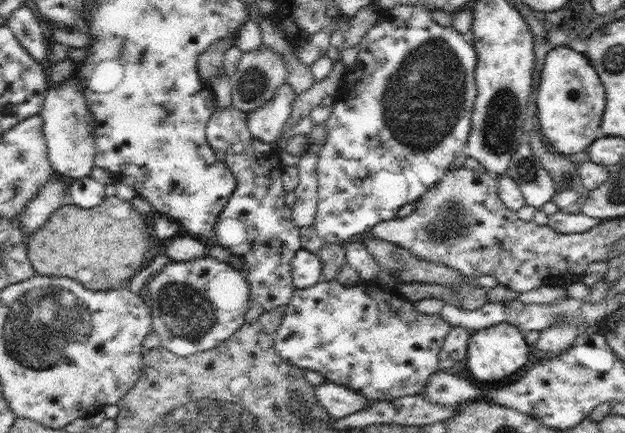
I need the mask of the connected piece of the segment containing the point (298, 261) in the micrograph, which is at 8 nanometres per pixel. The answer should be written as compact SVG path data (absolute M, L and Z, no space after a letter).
M302 248L298 250L292 259L291 278L296 289L311 288L323 280L319 255Z

